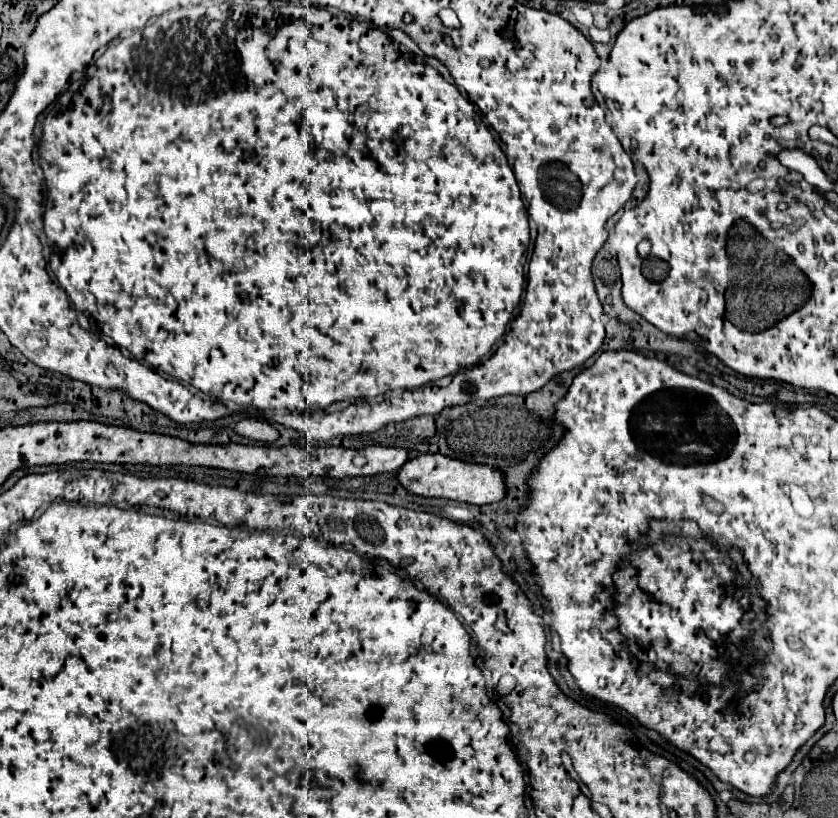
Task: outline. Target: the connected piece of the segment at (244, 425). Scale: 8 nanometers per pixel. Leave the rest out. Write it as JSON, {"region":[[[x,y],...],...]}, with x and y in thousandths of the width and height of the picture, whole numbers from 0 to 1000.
{"region":[[[291,511],[282,518],[282,528],[294,533],[294,535],[301,535],[301,538],[310,538],[310,540],[327,540],[334,535],[334,528],[315,516],[315,513],[305,513],[305,511]]]}

